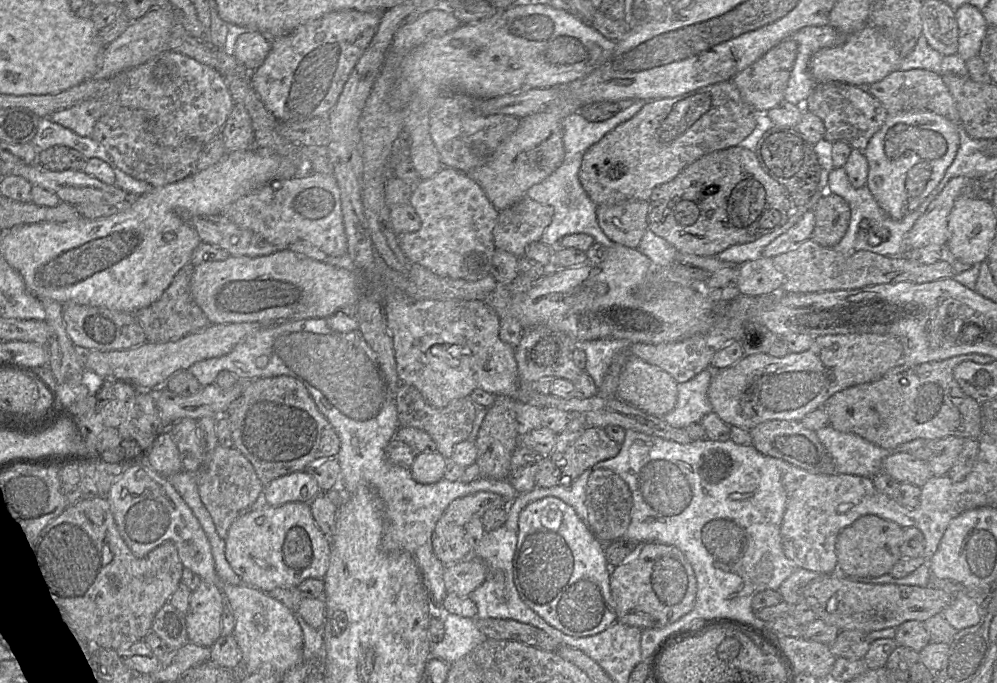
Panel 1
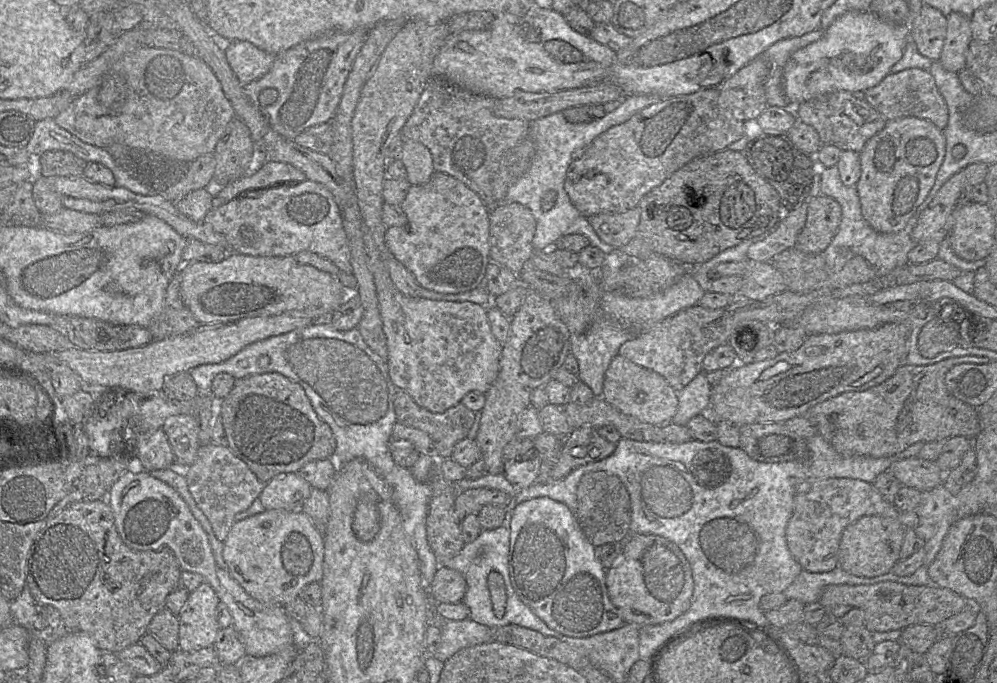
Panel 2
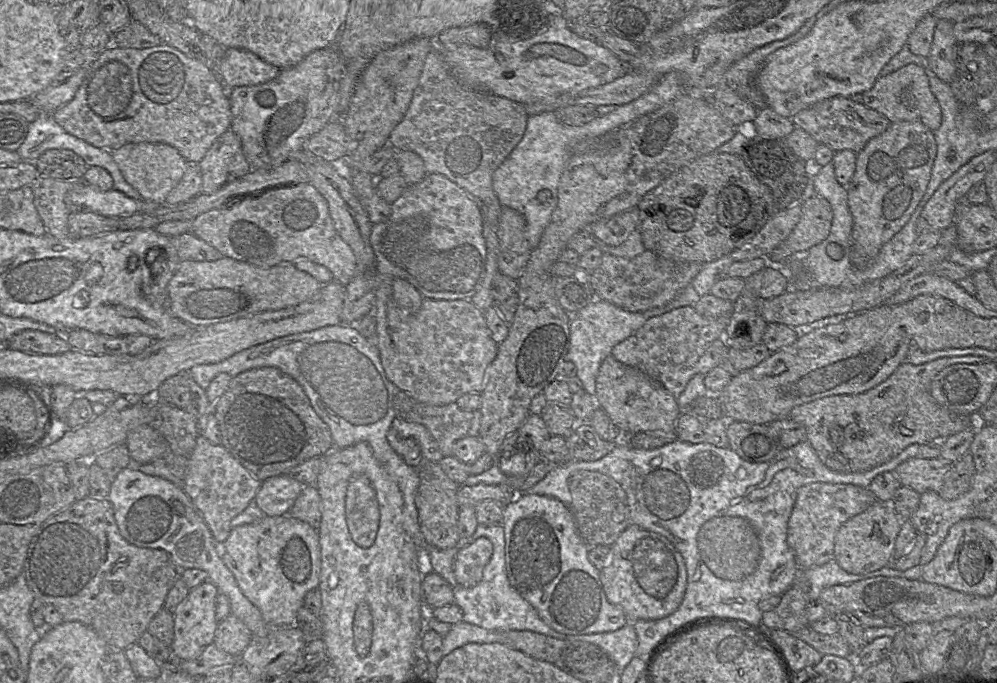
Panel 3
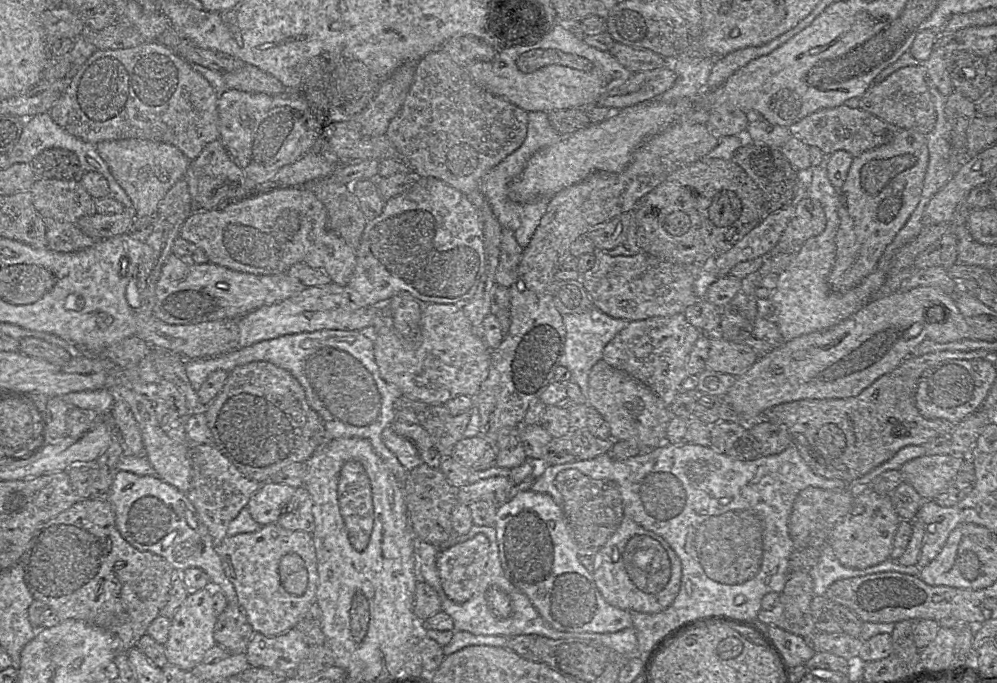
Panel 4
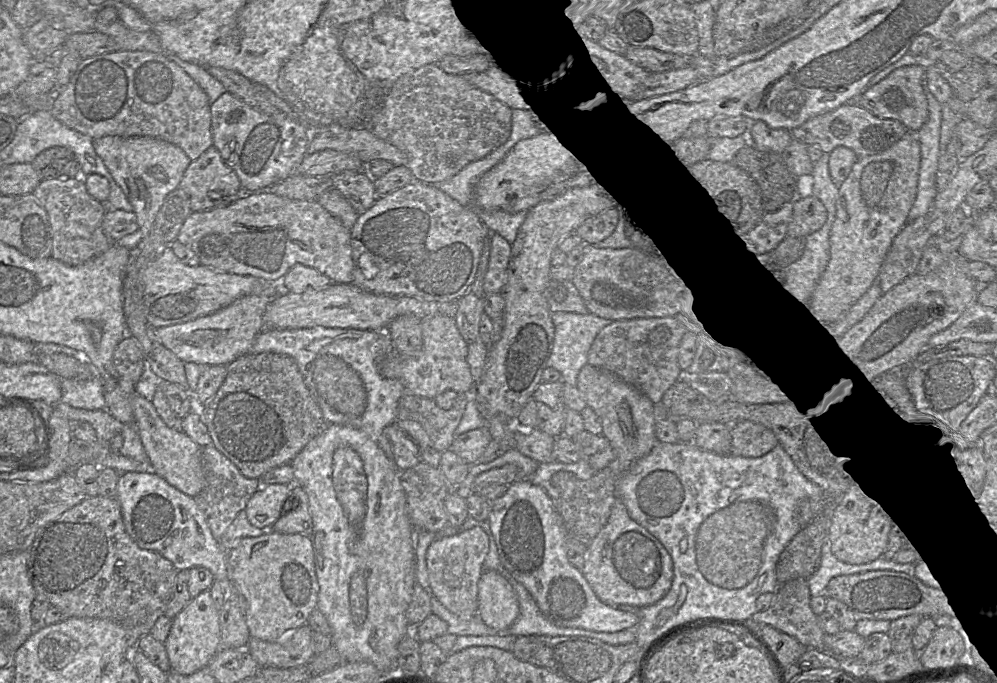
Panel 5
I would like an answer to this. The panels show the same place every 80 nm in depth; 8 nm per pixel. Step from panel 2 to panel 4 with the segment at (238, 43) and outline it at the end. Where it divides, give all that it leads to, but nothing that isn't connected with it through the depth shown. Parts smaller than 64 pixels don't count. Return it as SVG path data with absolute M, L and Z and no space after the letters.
M250 64L222 75L228 88L240 91L279 95L286 90L278 79Z

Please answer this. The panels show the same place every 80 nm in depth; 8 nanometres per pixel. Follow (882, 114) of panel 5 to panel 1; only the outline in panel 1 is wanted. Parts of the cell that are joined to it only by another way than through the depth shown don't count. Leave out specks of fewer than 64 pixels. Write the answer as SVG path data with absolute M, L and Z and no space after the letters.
M924 69L894 70L885 78L869 85L868 92L885 108L887 114L910 110L928 110L941 115L957 126L960 125L959 113L942 76Z

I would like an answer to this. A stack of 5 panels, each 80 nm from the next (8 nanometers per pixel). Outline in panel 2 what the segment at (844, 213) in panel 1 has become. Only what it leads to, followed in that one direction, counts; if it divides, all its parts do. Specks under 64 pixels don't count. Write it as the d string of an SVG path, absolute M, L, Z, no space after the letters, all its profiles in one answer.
M823 194L810 198L806 203L806 222L794 247L805 253L821 254L838 231L842 209L835 199Z

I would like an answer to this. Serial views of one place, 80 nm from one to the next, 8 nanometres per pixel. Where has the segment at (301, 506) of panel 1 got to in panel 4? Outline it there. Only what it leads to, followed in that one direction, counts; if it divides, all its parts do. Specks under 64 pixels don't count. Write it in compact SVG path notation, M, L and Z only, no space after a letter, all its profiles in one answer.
M272 523L252 533L226 536L216 552L235 588L237 602L256 633L273 637L295 628L315 601L317 560L309 533L286 530Z

